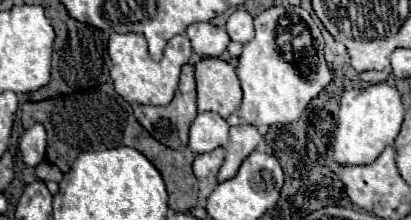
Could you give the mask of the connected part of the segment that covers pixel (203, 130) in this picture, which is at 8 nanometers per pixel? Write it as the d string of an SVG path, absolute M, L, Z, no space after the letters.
M199 113L191 125L189 147L193 153L207 153L217 147L227 147L229 125L217 113Z

